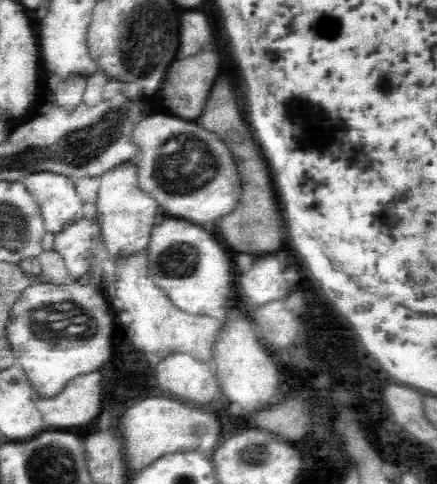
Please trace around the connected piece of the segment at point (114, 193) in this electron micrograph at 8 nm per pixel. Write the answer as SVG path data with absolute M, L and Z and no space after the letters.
M133 162L122 163L112 171L106 171L100 177L96 199L97 231L100 232L101 244L112 261L124 261L136 253L143 253L148 247L150 232L155 217L161 213L158 203L149 195L139 190L136 166Z

